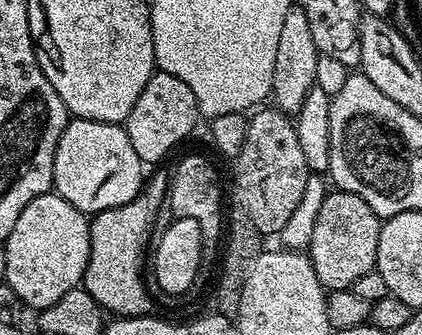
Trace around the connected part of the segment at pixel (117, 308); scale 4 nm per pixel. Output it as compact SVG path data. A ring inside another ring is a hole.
M140 193L134 195L130 203L95 214L88 226L88 234L90 255L82 288L98 302L101 309L116 317L149 316L153 312L152 297L144 286L144 273L146 277L146 254L150 242L144 237L144 201L140 199Z

